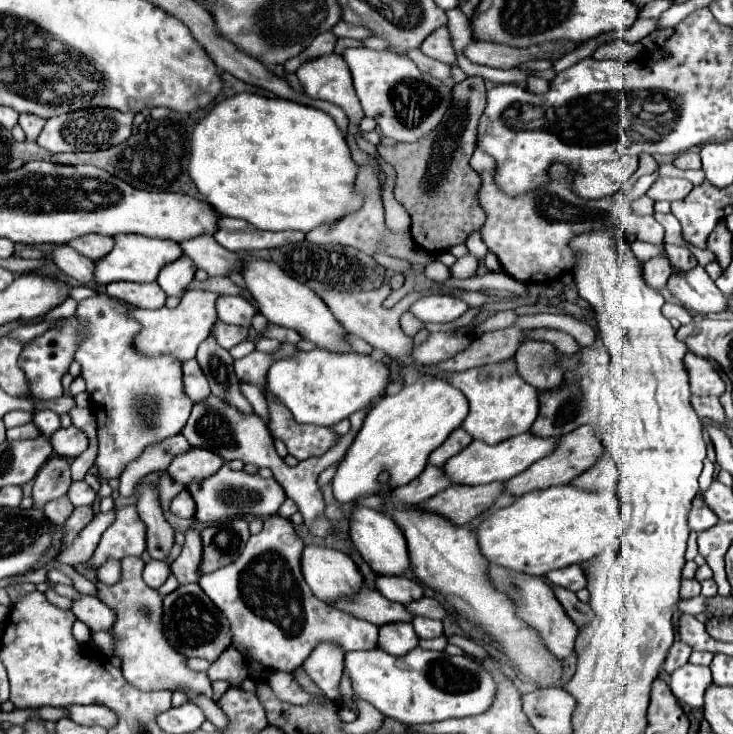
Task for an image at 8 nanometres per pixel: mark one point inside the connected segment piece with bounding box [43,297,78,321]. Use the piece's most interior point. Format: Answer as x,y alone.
68,308

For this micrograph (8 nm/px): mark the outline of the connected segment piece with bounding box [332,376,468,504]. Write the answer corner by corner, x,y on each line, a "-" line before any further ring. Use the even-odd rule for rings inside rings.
422,376
414,384
404,386
398,394
384,396
370,408
350,450
338,464
332,478
334,498
342,504
350,504
360,496
370,496
384,488
394,490
412,482
426,468
432,450
436,450
448,434
462,424
466,414
466,396
448,382
432,376
-
384,472
388,474
386,484
378,482

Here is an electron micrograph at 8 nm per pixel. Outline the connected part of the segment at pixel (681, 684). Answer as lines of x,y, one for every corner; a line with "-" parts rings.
686,664
672,672
670,676
670,690
678,702
688,704
690,708
702,708
704,692
712,684
710,668
708,666
694,666

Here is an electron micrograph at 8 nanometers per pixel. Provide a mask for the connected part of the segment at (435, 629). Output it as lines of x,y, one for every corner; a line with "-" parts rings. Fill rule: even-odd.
416,616
416,618
412,620
412,626
414,626
414,630
416,630
416,634
418,634
420,638
438,638
438,636
444,634
440,620

